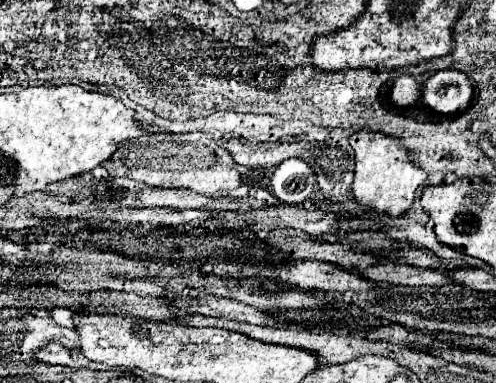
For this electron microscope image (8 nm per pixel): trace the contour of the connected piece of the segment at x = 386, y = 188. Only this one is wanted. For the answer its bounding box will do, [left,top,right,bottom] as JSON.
[350,130,428,218]

